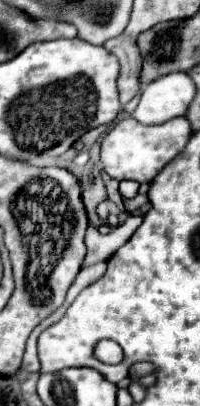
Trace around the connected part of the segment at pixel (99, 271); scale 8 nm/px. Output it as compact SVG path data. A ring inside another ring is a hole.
M99 262L99 264L93 264L93 266L83 268L83 270L77 274L75 282L71 284L71 288L69 288L69 292L67 292L67 298L65 298L65 300L73 302L73 300L77 298L77 294L79 294L85 286L89 286L91 282L95 282L95 280L99 280L99 278L103 276L105 268L107 268L107 266L105 266L105 262Z

